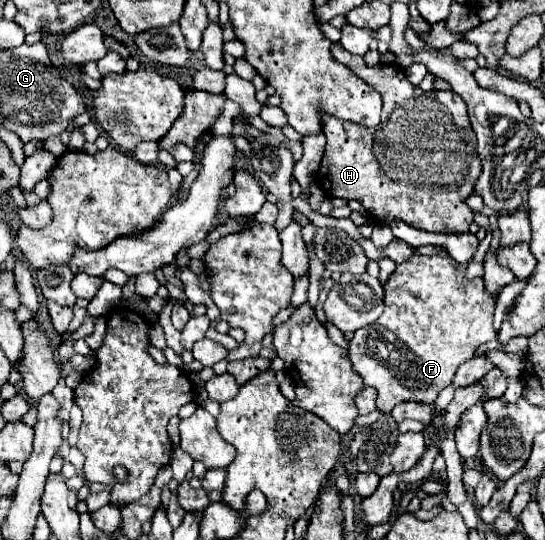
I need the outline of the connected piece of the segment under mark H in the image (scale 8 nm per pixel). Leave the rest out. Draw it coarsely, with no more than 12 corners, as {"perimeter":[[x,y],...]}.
{"perimeter":[[332,59],[380,93],[378,127],[322,115],[316,173],[378,223],[464,233],[480,177],[454,91]]}

